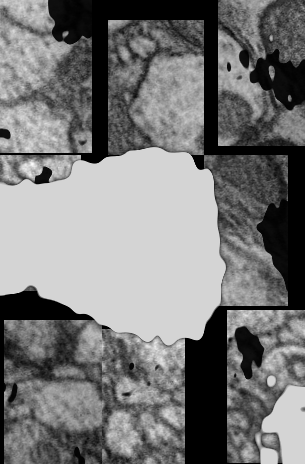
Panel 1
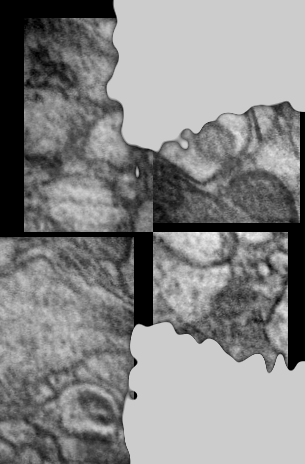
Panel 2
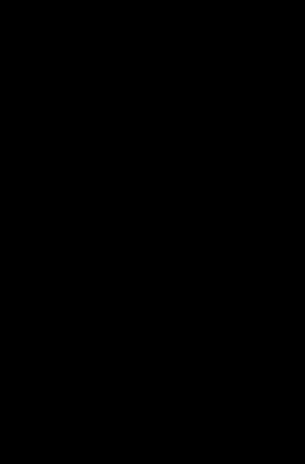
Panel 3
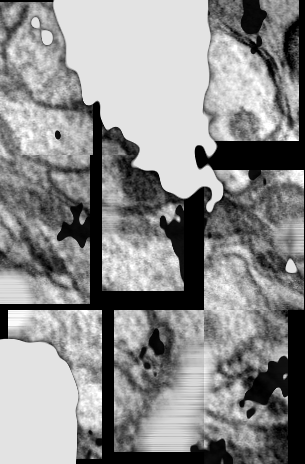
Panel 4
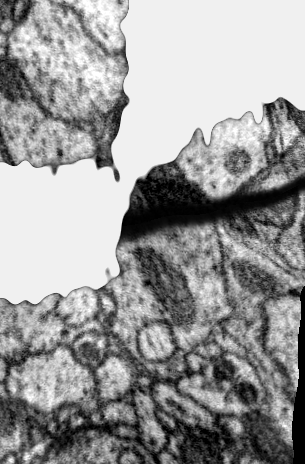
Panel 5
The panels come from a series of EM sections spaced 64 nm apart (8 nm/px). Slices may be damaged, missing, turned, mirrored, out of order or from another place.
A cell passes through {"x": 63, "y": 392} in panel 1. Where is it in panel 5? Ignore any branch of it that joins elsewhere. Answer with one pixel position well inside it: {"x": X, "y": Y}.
{"x": 52, "y": 380}

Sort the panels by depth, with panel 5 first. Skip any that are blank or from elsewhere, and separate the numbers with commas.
5, 4, 2, 1

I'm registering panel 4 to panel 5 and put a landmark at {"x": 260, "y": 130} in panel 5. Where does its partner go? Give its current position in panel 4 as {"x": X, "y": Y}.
{"x": 264, "y": 92}

